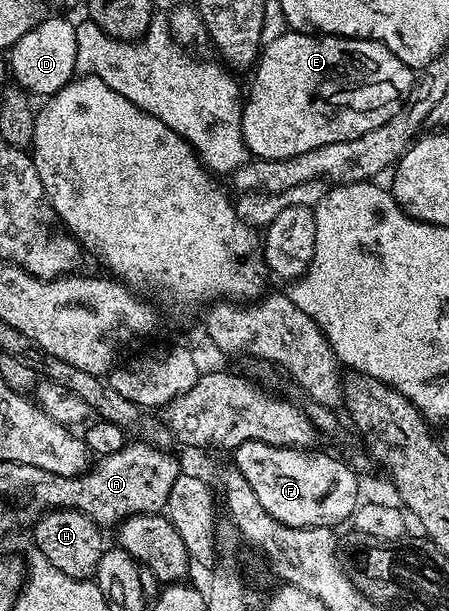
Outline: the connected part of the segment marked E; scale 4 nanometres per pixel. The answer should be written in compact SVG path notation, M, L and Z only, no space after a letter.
M287 30L280 38L265 45L261 49L253 72L254 81L251 82L250 92L248 88L248 95L242 105L242 137L248 146L251 157L263 160L283 160L292 158L296 154L308 154L308 150L316 150L320 146L332 142L360 138L360 134L368 134L368 130L376 130L376 126L384 126L388 122L388 118L392 118L392 114L396 114L396 110L400 110L404 98L408 98L416 75L415 69L400 62L400 58L396 58L396 54L392 54L392 50L388 50L388 46L384 46L380 40L357 40L351 36L327 36L301 30Z

